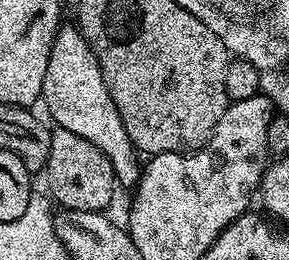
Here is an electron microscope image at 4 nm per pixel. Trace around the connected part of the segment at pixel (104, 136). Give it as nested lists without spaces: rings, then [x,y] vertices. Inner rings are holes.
[[[75,26],[59,27],[53,40],[48,67],[44,72],[41,103],[57,127],[66,129],[92,142],[112,162],[115,181],[123,188],[133,189],[141,176],[142,164],[137,148],[128,138],[127,128],[120,118],[115,102],[108,94],[99,60],[92,53],[82,32]]]

